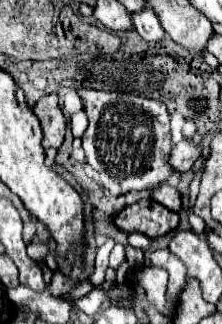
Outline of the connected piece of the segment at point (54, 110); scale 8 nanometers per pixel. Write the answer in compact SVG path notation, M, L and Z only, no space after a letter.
M46 94L46 96L42 96L32 110L34 110L34 114L38 116L40 126L42 126L42 130L44 130L42 146L44 146L44 148L50 148L50 146L60 148L62 142L64 142L66 118L64 118L62 108L60 108L60 104L58 104L58 96L56 96L56 94Z

